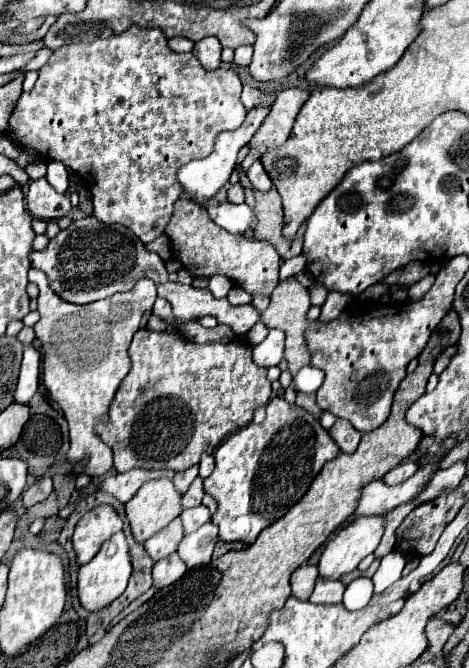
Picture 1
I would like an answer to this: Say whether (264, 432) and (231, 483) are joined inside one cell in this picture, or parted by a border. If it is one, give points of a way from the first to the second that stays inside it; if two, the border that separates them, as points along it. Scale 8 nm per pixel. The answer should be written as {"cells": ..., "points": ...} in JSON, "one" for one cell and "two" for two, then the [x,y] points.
{"cells":"one","points":[[245,436],[222,473]]}

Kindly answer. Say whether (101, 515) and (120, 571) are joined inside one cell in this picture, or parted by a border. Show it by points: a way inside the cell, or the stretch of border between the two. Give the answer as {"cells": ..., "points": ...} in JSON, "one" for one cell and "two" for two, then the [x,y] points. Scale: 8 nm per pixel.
{"cells":"two","points":[[80,565],[90,562],[108,538],[111,538],[116,532],[122,531]]}

